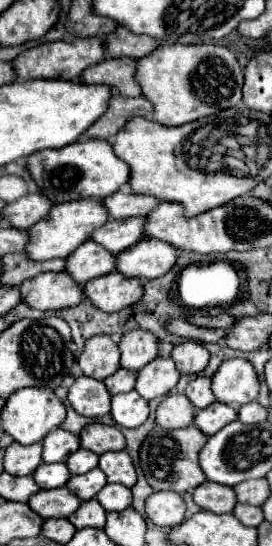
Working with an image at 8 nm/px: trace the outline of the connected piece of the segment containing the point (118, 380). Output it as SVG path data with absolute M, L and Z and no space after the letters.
M118 369L114 375L110 375L106 381L106 387L112 395L118 395L118 393L128 393L134 389L136 385L136 373L134 371L128 371L128 369Z

